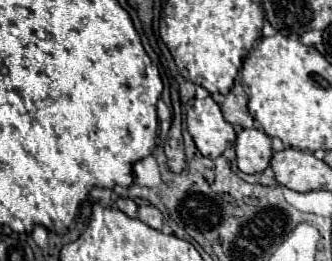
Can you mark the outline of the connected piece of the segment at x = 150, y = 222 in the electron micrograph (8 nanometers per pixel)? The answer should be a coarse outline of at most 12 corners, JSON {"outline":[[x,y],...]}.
{"outline":[[153,204],[139,206],[141,222],[161,230],[163,216]]}

